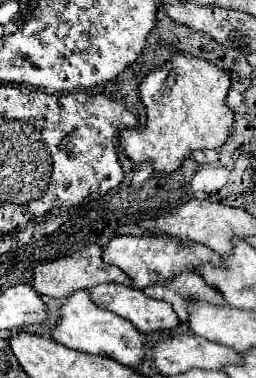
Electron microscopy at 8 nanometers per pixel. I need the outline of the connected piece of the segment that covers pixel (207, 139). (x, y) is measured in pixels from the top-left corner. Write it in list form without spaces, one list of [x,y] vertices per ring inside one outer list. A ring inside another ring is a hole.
[[[177,51],[163,67],[149,71],[139,85],[139,99],[147,111],[147,123],[139,131],[121,131],[121,145],[135,163],[151,161],[157,173],[175,171],[195,149],[215,149],[229,137],[233,111],[225,105],[231,81],[227,71],[207,59]]]

